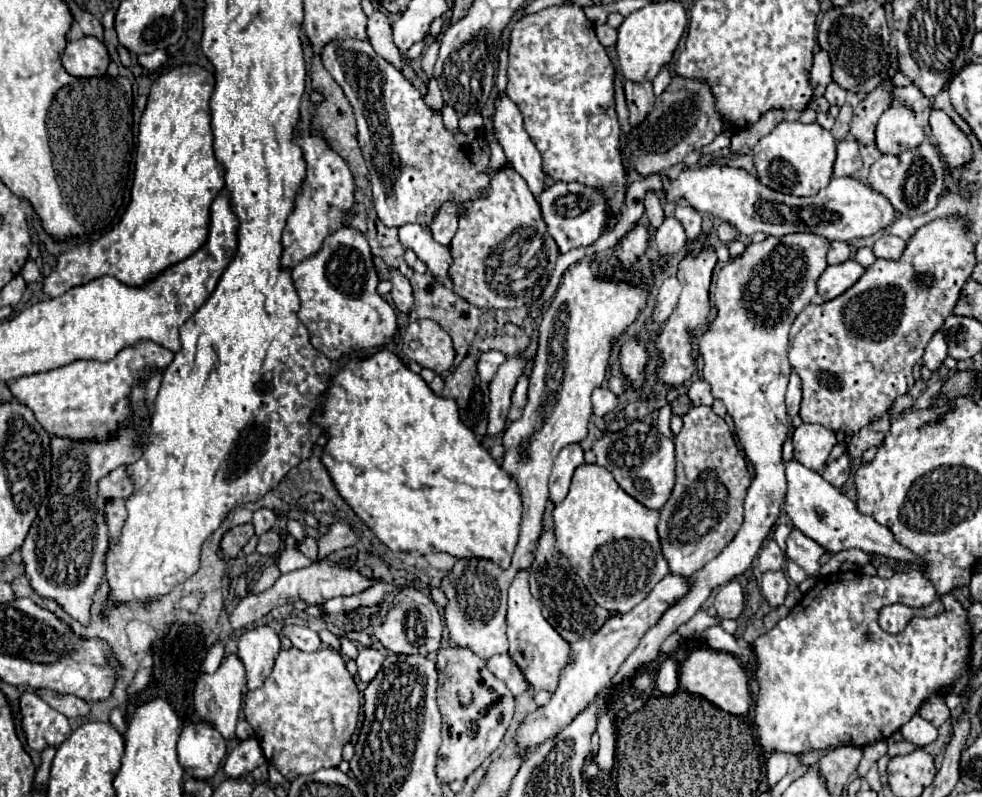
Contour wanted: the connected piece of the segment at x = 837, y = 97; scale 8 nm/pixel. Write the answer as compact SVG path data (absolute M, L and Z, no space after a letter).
M830 83L826 87L824 97L830 101L830 105L840 105L842 107L846 103L846 91L840 85L836 85L836 83Z

